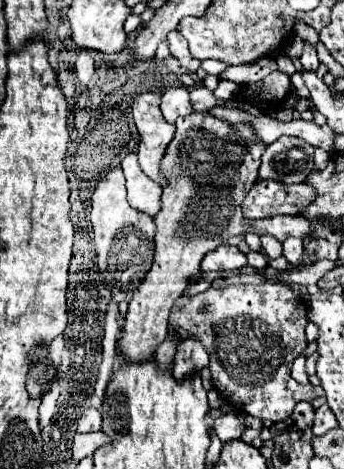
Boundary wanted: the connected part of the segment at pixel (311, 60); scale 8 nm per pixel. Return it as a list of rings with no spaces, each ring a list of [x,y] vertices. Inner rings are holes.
[[[304,41],[304,51],[302,51],[302,55],[300,55],[300,63],[302,63],[302,67],[308,69],[308,71],[316,71],[318,65],[320,65],[318,55],[316,55],[316,49],[314,49],[312,43],[308,43],[308,41]]]

